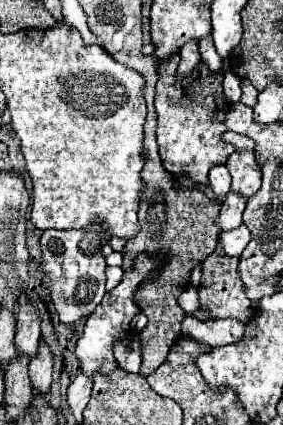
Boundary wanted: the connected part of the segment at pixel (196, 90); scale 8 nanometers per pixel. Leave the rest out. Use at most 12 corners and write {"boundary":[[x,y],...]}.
{"boundary":[[204,62],[178,78],[176,96],[156,96],[164,168],[208,184],[236,150],[222,134],[224,70]]}

